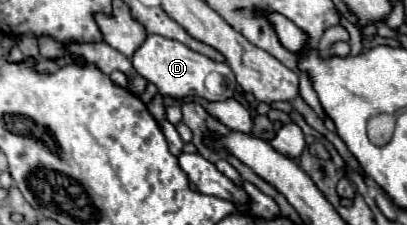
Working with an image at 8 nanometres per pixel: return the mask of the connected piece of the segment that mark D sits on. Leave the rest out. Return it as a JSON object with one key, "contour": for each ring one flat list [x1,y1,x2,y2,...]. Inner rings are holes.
{"contour":[[148,35,148,39,140,45,140,49,132,55,132,65,134,69,148,79,150,83,154,83,160,91,160,95,170,95,170,97,198,97,198,99,208,99,208,101,220,101,220,99,228,99,234,93,236,87,236,79,232,69,226,63,216,63,212,59,208,59,206,55,200,55,192,49,188,49,186,45,160,37,160,35],[208,73,220,73,224,77,224,93,222,95,212,95,208,93,204,79]]}

